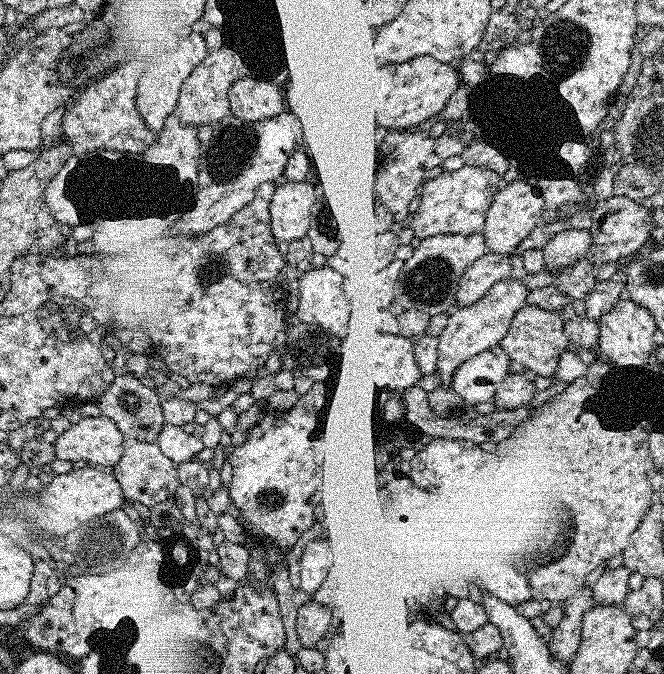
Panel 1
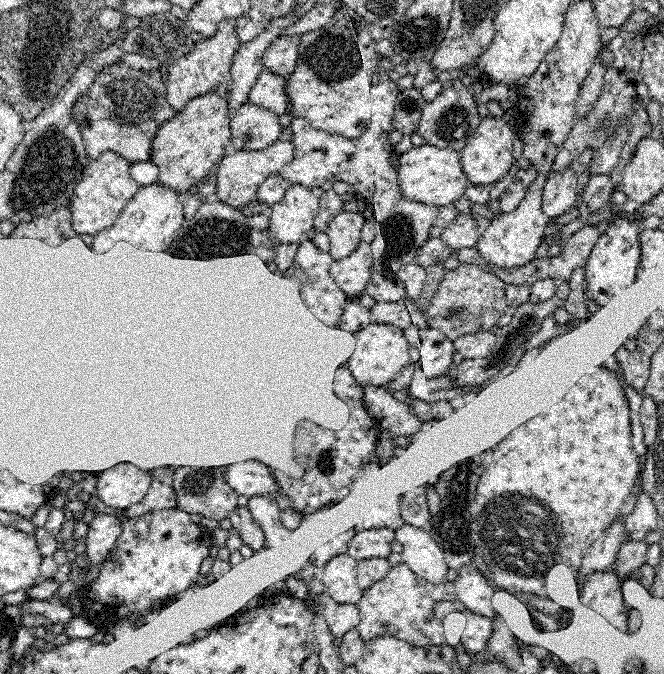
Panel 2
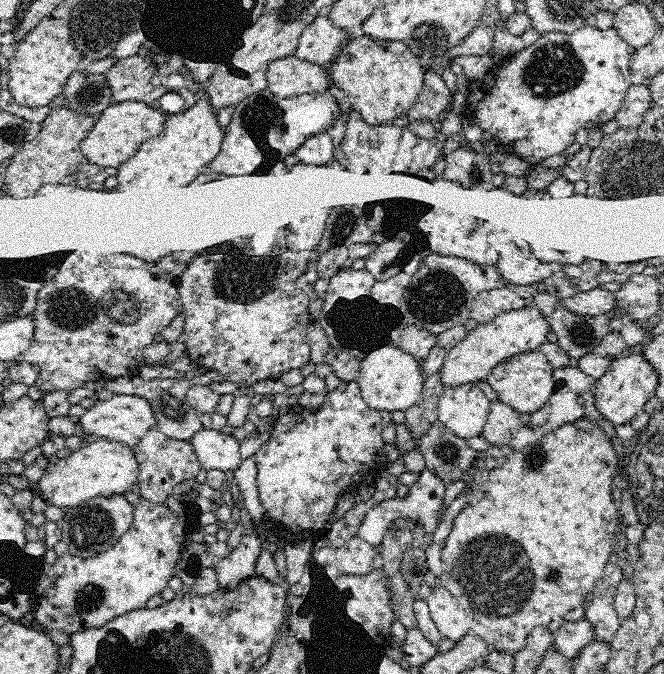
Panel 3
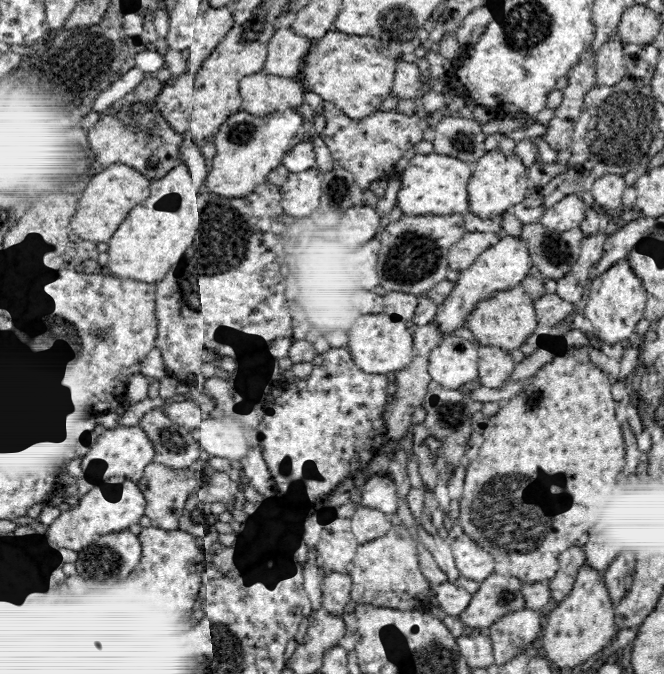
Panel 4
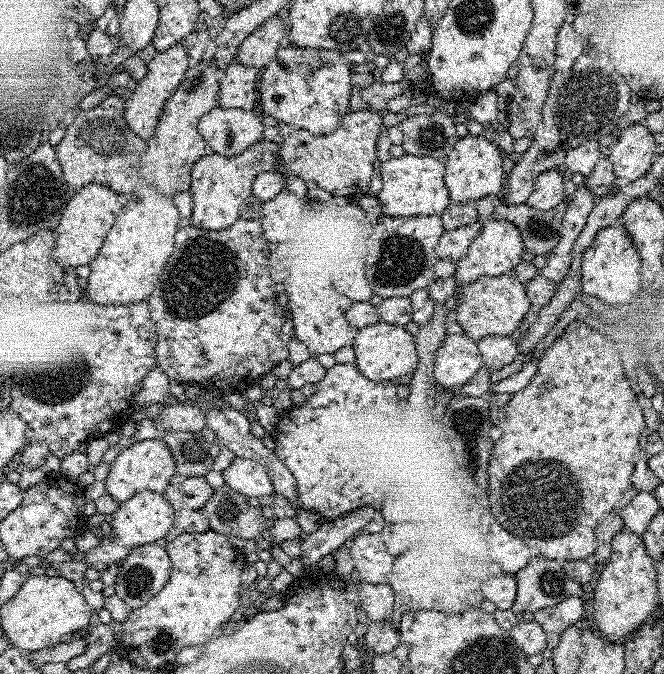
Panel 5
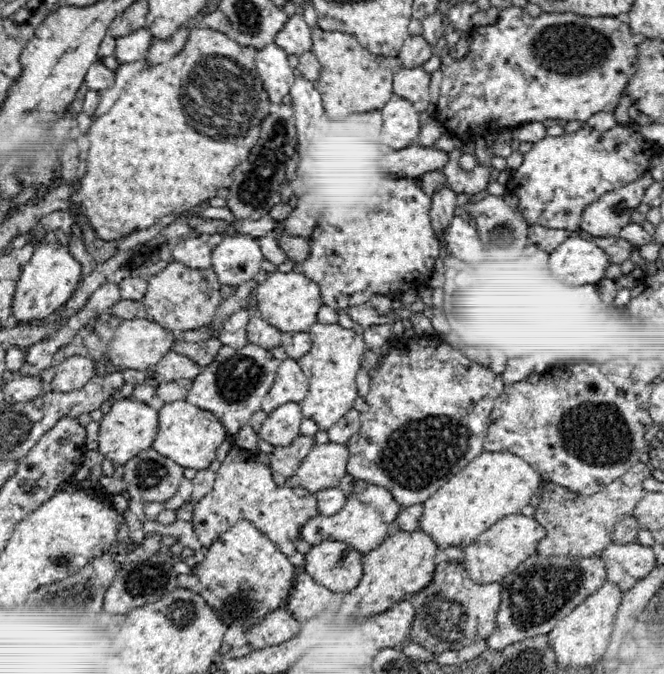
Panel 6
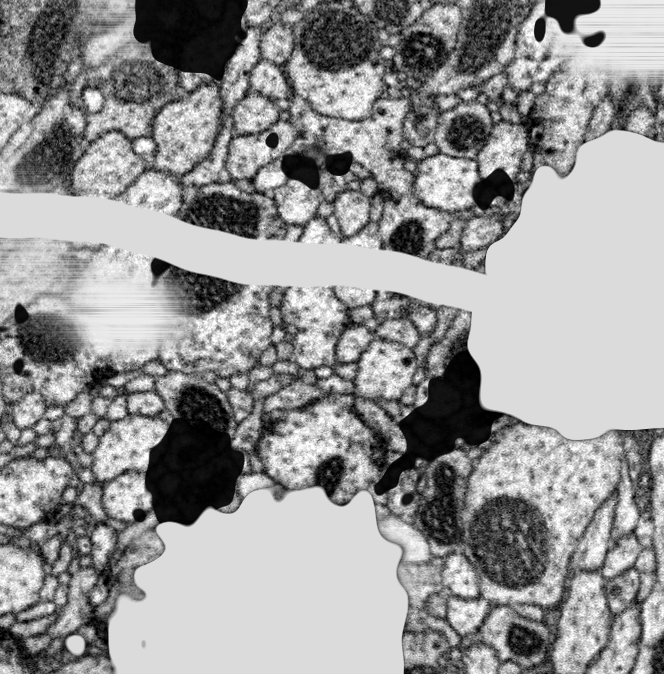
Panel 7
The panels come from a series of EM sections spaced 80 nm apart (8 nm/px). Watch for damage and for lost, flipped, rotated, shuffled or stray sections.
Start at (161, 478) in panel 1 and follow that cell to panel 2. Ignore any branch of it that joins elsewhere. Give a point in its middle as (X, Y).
(162, 496)

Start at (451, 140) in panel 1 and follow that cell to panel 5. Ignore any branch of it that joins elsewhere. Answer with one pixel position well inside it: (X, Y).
(342, 162)

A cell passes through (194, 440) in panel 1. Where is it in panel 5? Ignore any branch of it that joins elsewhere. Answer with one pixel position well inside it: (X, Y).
(247, 477)

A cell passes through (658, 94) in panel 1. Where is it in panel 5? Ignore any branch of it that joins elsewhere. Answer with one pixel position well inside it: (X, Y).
(586, 103)

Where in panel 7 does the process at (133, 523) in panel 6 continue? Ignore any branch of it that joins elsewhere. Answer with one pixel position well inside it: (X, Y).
(462, 132)

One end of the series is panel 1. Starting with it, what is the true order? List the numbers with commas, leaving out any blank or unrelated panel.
1, 3, 4, 5, 6, 2, 7

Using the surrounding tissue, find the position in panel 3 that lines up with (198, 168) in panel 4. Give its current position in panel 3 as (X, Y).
(208, 144)

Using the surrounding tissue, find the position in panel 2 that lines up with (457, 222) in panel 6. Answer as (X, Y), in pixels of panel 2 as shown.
(243, 486)

